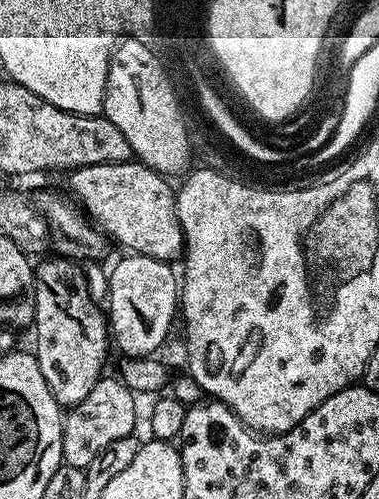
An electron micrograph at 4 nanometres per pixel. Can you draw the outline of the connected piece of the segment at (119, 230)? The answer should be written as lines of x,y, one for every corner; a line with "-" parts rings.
137,160
92,164
91,166
71,169
69,193
73,201
84,211
86,217
106,236
111,243
119,242
123,251
131,254
152,256
161,262
173,263
174,258
181,259
184,254
182,229
178,213
174,207
175,187
169,186
167,179
157,174
152,167

